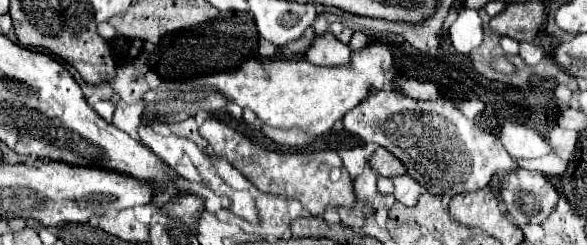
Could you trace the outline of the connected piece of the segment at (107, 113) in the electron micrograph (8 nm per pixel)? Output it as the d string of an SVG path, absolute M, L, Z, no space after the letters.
M98 101L96 105L94 105L94 111L102 117L102 119L106 119L108 123L112 121L112 113L114 113L114 103L112 101Z

